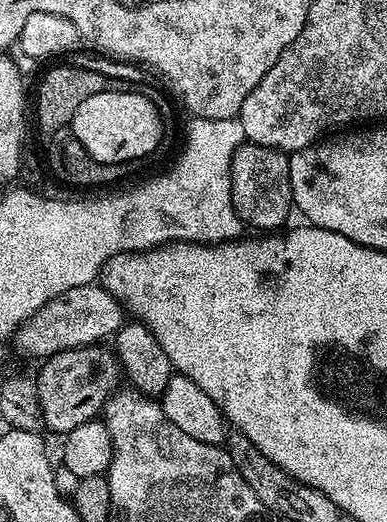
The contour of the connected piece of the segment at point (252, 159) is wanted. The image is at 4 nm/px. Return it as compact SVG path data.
M245 143L234 151L232 160L232 202L245 226L256 231L280 231L294 213L290 187L289 154L281 149Z

